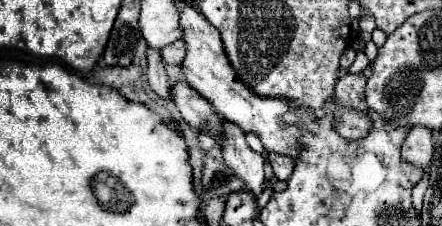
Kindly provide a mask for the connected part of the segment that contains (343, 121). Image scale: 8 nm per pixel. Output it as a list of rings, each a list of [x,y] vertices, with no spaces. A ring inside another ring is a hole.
[[[346,108],[338,110],[338,114],[336,114],[336,130],[344,138],[348,138],[348,140],[362,138],[362,136],[366,136],[368,128],[370,128],[368,114],[356,112],[356,110],[346,110]]]

